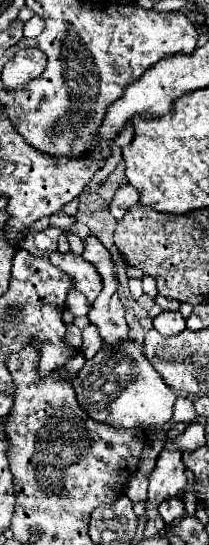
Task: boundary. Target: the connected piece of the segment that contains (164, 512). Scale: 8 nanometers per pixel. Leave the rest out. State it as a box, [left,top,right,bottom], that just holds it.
[159,498,185,524]

